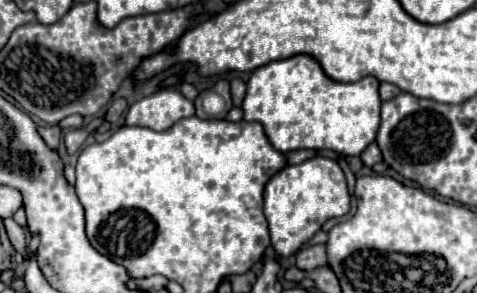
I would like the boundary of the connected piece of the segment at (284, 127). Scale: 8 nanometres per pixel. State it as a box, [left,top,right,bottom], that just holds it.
[242,55,380,155]

